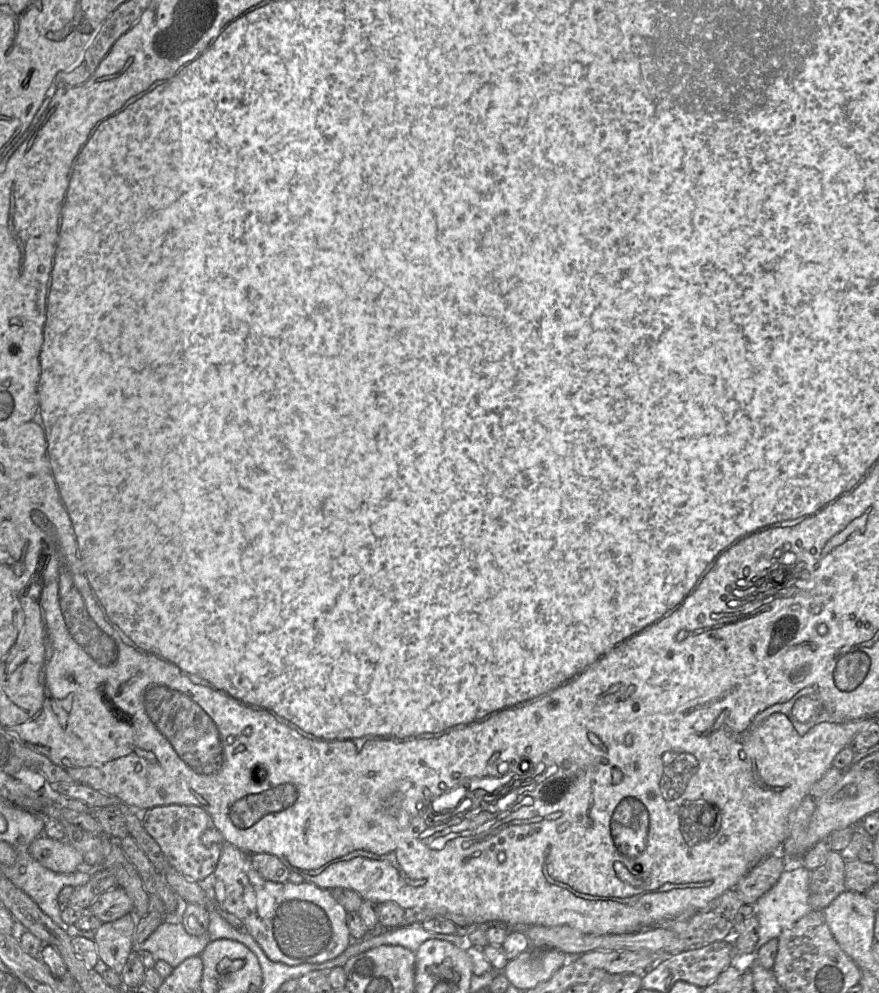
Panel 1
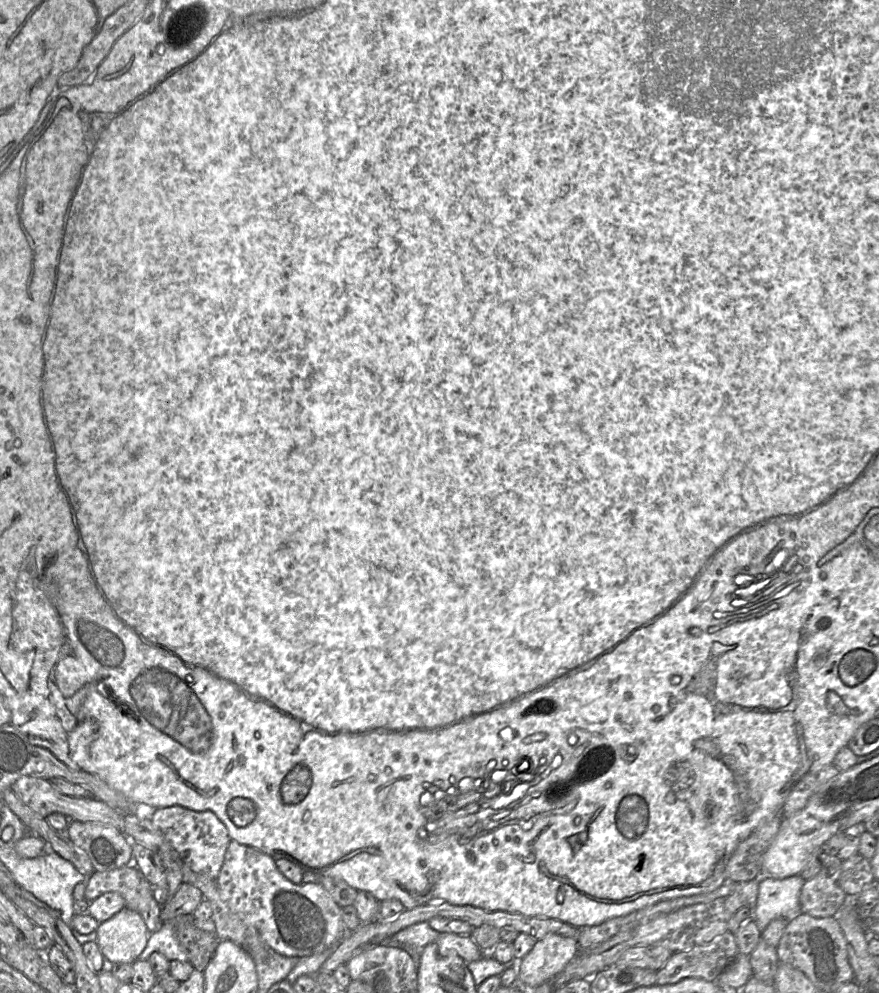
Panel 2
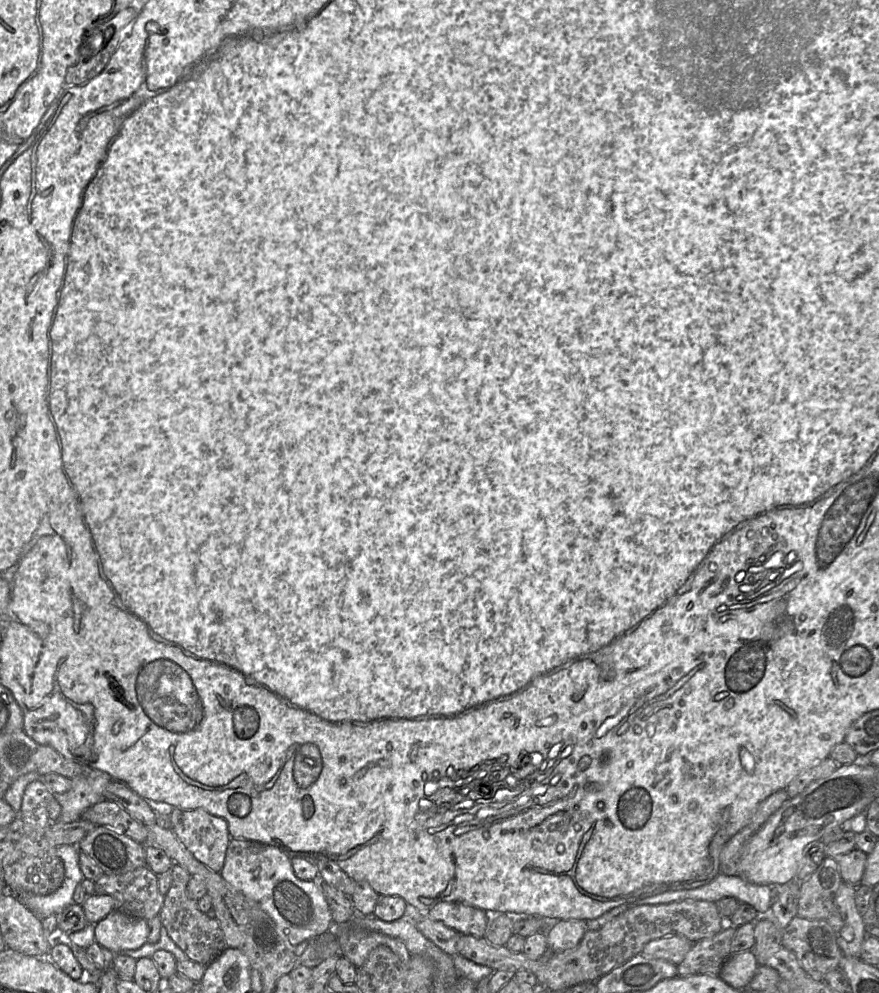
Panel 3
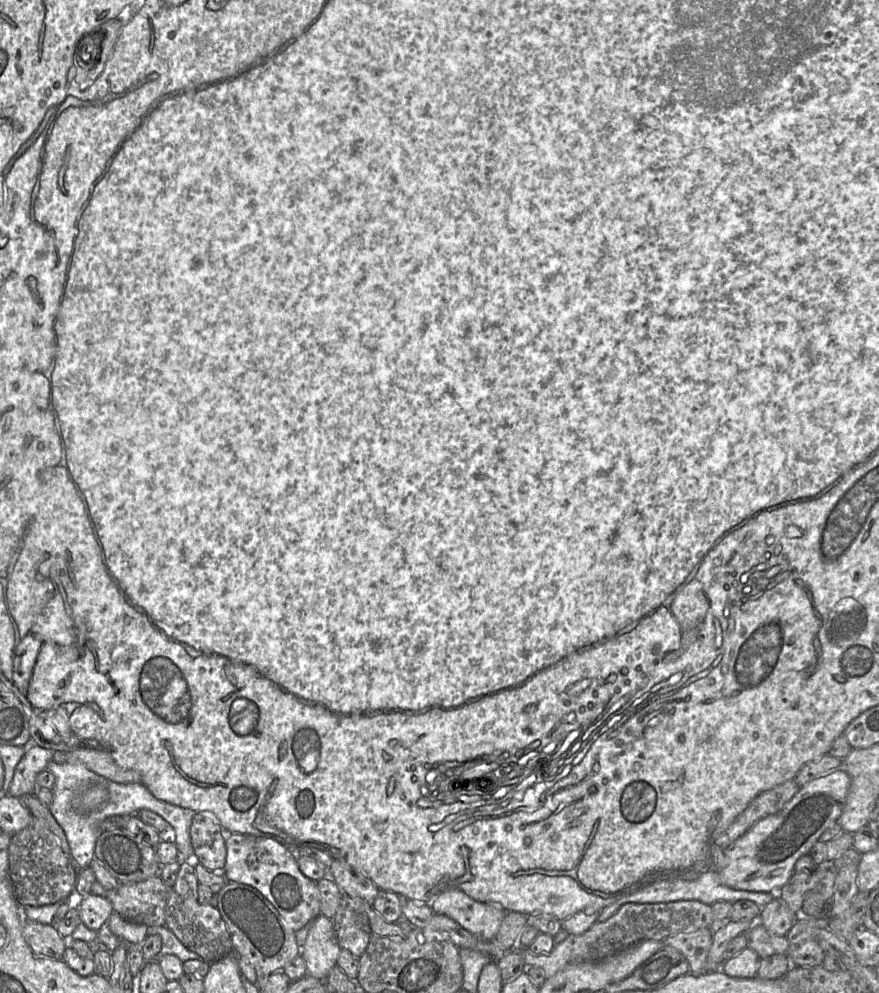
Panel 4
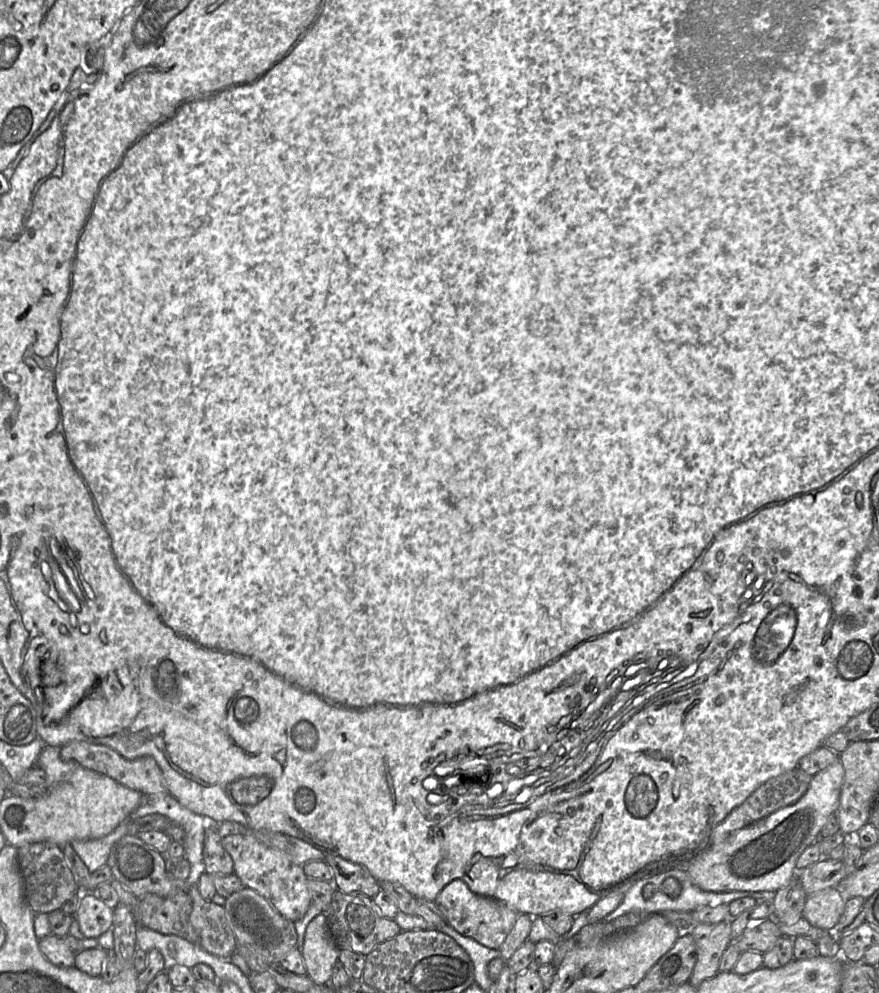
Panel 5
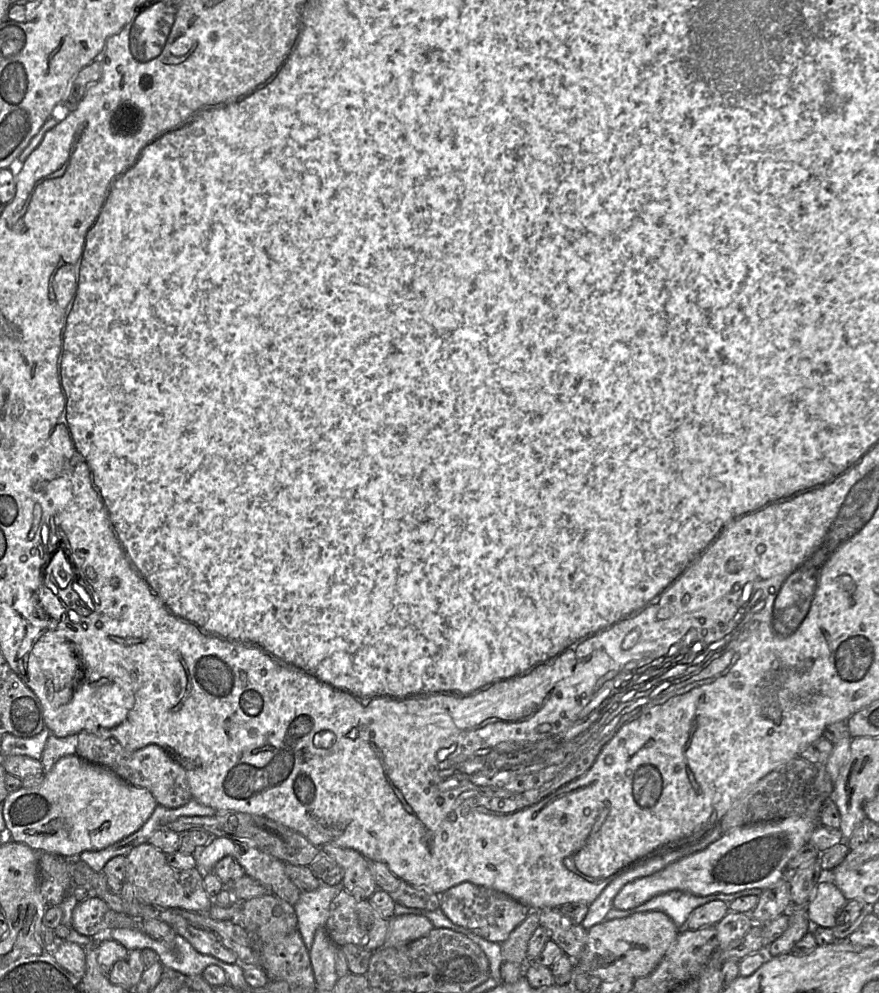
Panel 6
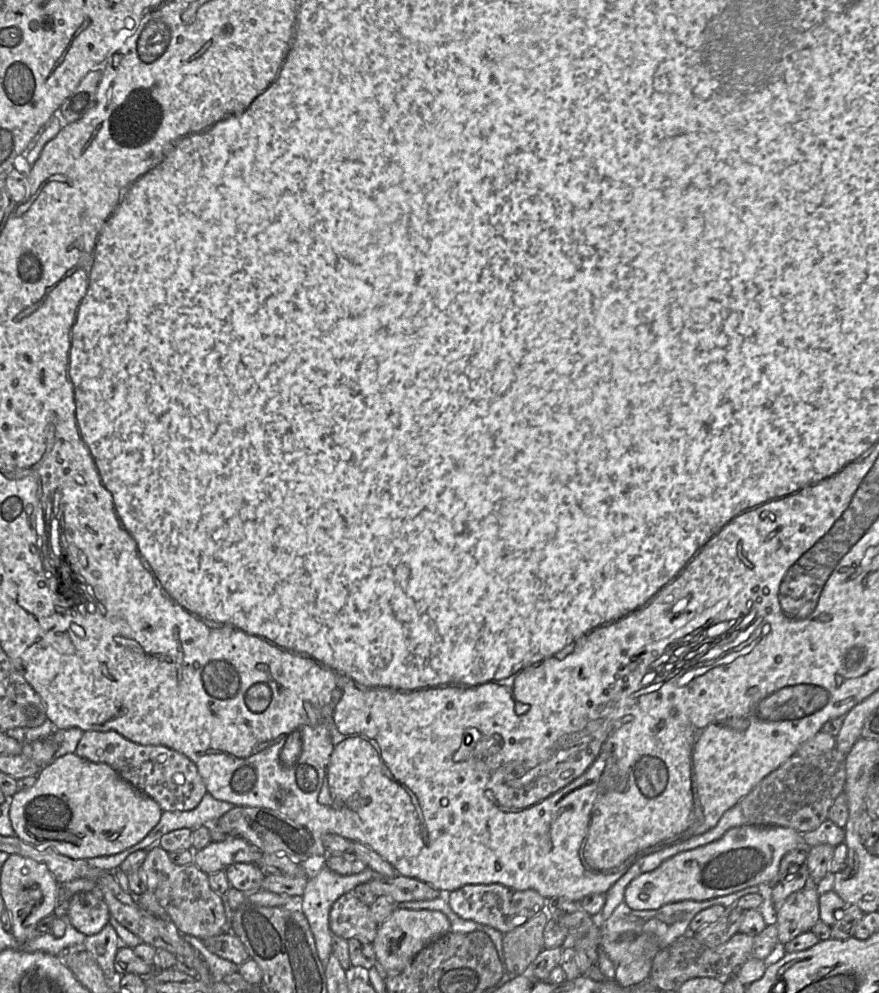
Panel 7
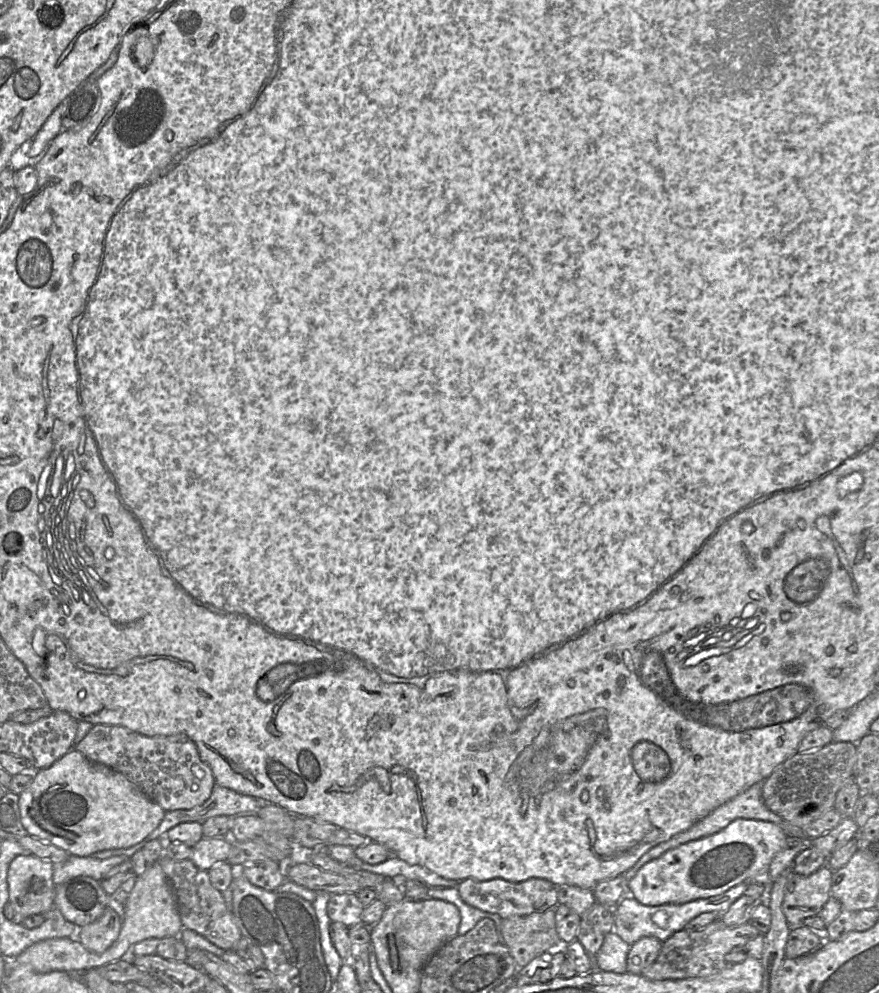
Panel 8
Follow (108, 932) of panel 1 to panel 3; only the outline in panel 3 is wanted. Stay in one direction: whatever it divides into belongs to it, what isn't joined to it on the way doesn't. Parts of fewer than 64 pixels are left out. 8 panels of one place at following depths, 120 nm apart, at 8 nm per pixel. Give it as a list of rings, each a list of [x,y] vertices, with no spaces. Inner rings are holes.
[[[114,910],[95,925],[95,941],[114,954],[141,948],[148,940],[149,926],[145,919]]]

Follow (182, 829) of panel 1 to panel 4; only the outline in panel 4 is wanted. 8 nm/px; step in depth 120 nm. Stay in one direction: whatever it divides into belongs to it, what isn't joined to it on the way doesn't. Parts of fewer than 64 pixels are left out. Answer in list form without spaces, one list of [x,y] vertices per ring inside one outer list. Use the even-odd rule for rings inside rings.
[[[195,813],[190,826],[190,840],[195,856],[212,872],[222,872],[226,862],[226,832],[209,813]]]

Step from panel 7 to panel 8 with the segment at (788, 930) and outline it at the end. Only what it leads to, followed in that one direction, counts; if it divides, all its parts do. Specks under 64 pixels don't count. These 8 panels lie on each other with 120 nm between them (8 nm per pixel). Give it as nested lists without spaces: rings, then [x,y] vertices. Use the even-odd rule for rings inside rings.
[[[825,865],[809,876],[791,872],[784,891],[782,910],[792,928],[801,926],[804,919],[819,916],[831,897],[833,872]]]

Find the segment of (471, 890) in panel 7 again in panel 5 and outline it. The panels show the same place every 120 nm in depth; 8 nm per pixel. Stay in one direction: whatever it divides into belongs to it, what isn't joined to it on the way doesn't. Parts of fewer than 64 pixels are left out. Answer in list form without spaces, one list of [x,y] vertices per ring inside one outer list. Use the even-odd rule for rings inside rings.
[[[461,879],[446,885],[434,902],[451,927],[463,936],[491,949],[501,947],[519,916],[515,910],[501,901],[473,893]]]

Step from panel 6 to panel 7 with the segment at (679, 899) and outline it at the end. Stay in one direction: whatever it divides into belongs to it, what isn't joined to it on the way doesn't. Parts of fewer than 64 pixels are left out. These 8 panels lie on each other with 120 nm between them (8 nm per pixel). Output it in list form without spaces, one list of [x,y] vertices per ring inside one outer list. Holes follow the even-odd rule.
[[[751,886],[744,888],[737,892],[719,896],[703,901],[683,900],[679,902],[666,904],[658,909],[653,910],[636,910],[631,909],[624,901],[621,902],[613,911],[611,916],[601,923],[602,933],[646,933],[653,935],[657,940],[659,949],[665,948],[673,943],[677,938],[689,932],[689,924],[693,917],[700,911],[714,905],[722,905],[725,908],[736,906],[736,902],[744,895],[750,893],[758,893],[760,888],[758,886]]]

